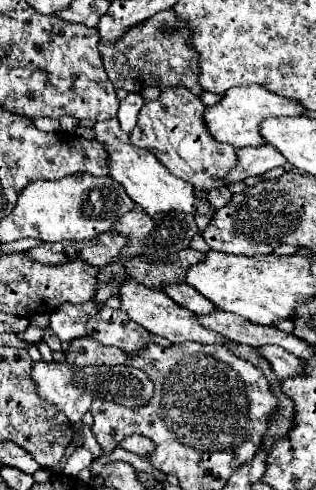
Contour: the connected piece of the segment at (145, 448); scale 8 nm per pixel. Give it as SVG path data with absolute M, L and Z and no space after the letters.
M129 436L125 442L121 442L121 446L125 450L139 454L141 458L145 458L145 454L149 454L149 450L153 450L153 442L149 442L147 438L141 438L141 436Z

